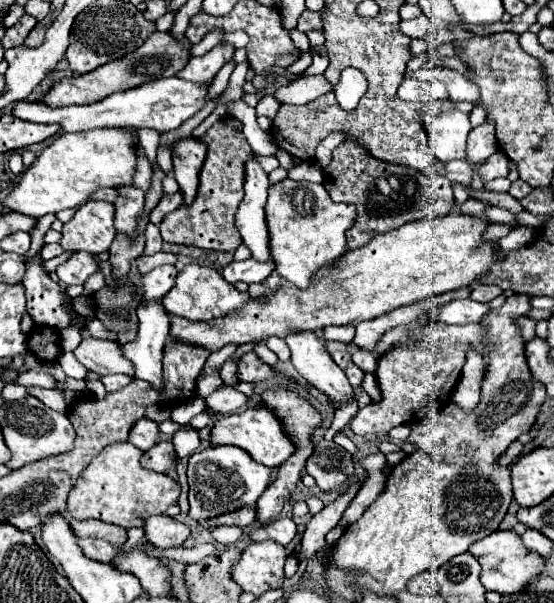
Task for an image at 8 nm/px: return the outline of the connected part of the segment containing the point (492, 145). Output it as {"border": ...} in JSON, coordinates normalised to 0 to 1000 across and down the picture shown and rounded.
{"border":[[[870,204],[866,211],[848,217],[845,244],[841,244],[841,267],[852,277],[866,277],[892,250],[899,250],[899,234],[892,227],[892,207]]]}

